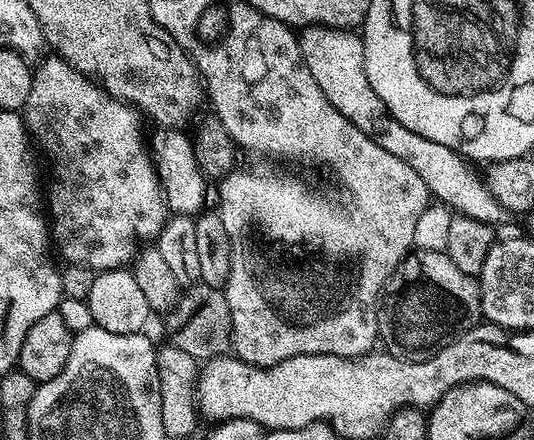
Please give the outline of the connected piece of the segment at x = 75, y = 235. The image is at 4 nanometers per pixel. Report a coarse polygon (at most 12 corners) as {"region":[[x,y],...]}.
{"region":[[61,56],[23,126],[47,229],[124,270],[171,216],[141,121]]}

